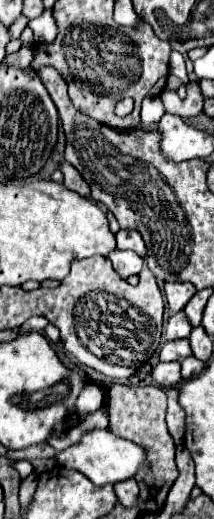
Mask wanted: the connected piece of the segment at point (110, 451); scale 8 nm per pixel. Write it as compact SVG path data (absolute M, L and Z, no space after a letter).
M92 429L82 433L80 441L62 453L56 455L56 461L60 467L66 469L76 469L82 475L86 475L94 485L108 485L116 481L124 481L128 477L134 477L140 465L144 465L144 451L126 439L120 439L110 433L110 429Z

